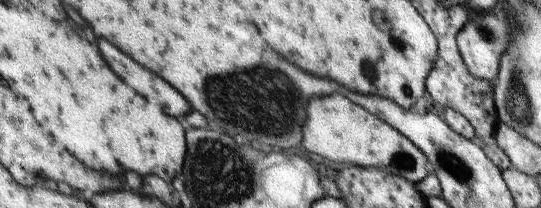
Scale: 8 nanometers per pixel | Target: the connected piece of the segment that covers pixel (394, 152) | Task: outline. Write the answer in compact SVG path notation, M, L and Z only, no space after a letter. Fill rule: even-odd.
M337 93L311 104L311 116L307 116L307 150L339 164L382 168L405 177L413 184L421 182L429 174L428 158L418 145L387 121Z

